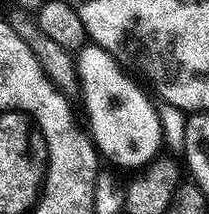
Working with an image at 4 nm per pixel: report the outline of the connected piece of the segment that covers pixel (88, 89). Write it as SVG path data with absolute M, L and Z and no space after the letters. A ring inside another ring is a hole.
M87 45L77 52L76 75L90 118L88 134L99 156L118 167L142 169L159 158L158 150L163 150L160 117L155 100L149 94L146 96L122 71L125 71L123 64L102 47Z

